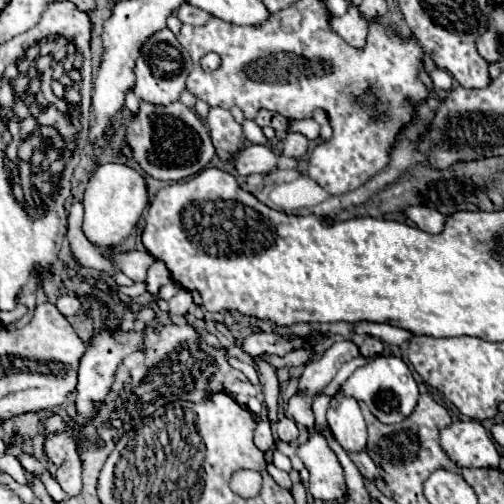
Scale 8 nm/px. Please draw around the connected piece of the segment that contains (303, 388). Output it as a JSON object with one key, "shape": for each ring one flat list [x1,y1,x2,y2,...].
{"shape":[[338,341,330,349,324,351,322,357,306,363,304,373,298,381,298,393,314,395,328,387,328,383,336,377,338,369,350,359,358,357,360,351,352,341]]}

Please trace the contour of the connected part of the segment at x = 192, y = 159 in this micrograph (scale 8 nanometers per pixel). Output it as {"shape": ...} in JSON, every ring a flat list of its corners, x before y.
{"shape":[[142,101,138,113,126,119,124,127,124,145,130,149,128,159,140,165,146,175,160,181,180,181,192,177,206,169,216,155,210,133,200,115,194,109,188,109,182,101,174,101,162,107]]}

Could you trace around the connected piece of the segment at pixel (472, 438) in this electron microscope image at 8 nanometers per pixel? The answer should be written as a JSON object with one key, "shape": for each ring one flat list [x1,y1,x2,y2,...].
{"shape":[[456,421,440,433,450,459,462,467,498,467,500,453,494,439,478,421]]}

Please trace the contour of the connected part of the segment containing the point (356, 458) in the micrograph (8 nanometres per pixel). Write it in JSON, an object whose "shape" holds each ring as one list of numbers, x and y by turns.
{"shape":[[362,451,362,453,348,453,350,457,352,457,352,461,354,461,354,465,360,469,360,473,362,473,362,477,364,479,368,479,368,481,378,481,380,479,380,467,368,457,368,453,366,451]]}

